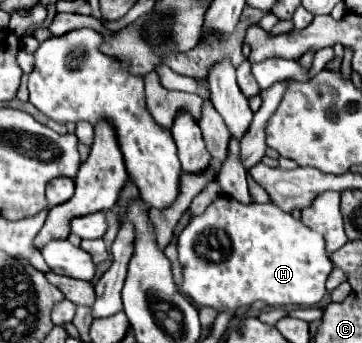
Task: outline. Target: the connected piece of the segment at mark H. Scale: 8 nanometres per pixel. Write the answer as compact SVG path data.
M218 196L208 208L204 214L200 216L194 216L190 220L190 224L186 224L186 228L182 230L180 238L178 238L178 260L182 264L182 270L184 270L184 284L182 284L182 290L188 292L192 296L192 300L198 304L198 306L210 306L218 312L234 312L238 308L244 308L252 302L266 302L268 306L314 306L322 300L322 296L326 294L326 278L328 274L332 272L332 262L330 262L330 256L326 252L326 242L322 240L322 236L318 236L318 232L306 228L300 220L292 218L288 212L282 212L278 206L274 204L258 204L258 202L252 202L252 204L242 204L238 200L234 200L232 196Z

